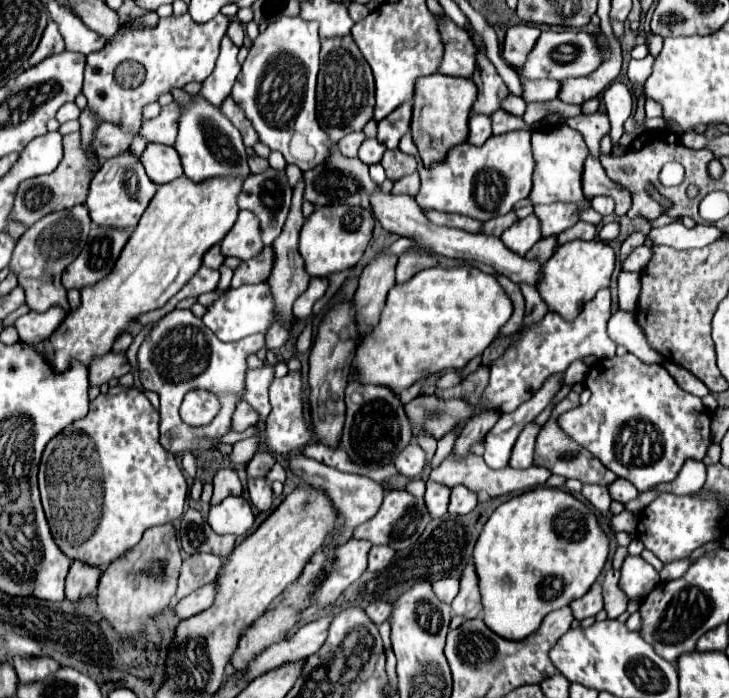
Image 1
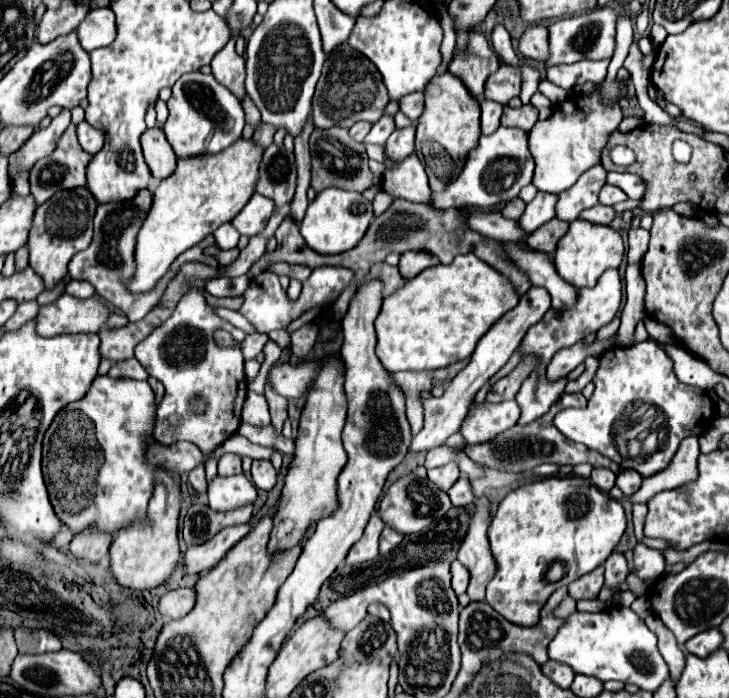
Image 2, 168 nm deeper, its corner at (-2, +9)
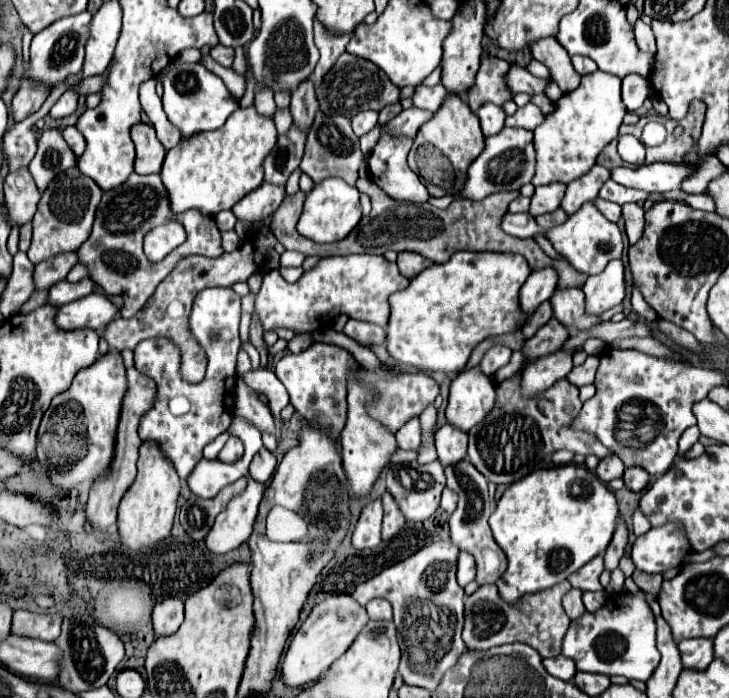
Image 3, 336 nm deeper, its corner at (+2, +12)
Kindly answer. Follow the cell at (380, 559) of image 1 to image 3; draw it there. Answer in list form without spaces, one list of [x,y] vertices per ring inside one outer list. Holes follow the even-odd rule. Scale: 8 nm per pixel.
[[[384,492],[382,496],[382,502],[384,502],[384,524],[382,524],[382,540],[390,540],[392,536],[396,536],[396,532],[404,526],[406,518],[402,516],[396,500]]]

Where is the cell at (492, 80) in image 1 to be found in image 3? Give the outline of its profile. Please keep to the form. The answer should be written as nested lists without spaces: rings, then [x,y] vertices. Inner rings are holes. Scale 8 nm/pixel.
[[[512,66],[506,78],[508,78],[508,86],[510,86],[512,94],[518,94],[518,92],[544,94],[546,86],[550,84],[550,78],[536,78],[532,74],[528,74],[528,70],[522,66]]]

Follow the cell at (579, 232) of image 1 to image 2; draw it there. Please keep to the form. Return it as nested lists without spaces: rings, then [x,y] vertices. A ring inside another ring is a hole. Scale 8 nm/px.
[[[598,203],[598,205],[594,205],[592,209],[582,211],[582,213],[580,213],[580,219],[590,221],[590,223],[602,223],[602,225],[608,225],[608,223],[614,219],[614,209]]]

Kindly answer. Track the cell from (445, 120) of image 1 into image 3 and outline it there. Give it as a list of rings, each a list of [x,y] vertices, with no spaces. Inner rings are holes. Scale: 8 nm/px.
[[[448,96],[448,100],[444,100],[442,108],[434,114],[434,118],[428,124],[424,124],[418,132],[418,136],[414,138],[416,150],[424,144],[432,144],[450,160],[450,164],[454,168],[454,176],[456,176],[454,178],[454,190],[456,192],[448,192],[448,194],[456,196],[464,188],[462,180],[466,178],[468,166],[484,149],[484,134],[482,134],[480,124],[478,124],[478,116],[468,108],[468,104],[460,96]]]

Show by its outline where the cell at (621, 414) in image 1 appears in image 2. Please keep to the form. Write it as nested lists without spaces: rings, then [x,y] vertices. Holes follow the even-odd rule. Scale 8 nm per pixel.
[[[652,339],[632,347],[604,351],[594,385],[596,389],[586,409],[562,409],[554,425],[568,439],[584,443],[622,469],[634,469],[642,477],[666,469],[682,439],[700,435],[710,419],[708,393],[700,387],[680,383],[672,371],[670,357]]]

